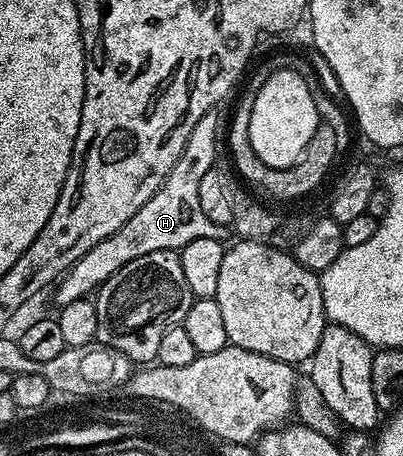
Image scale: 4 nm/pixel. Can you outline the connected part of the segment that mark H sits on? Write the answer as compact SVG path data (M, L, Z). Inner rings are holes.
M211 112L196 120L196 128L188 135L188 144L184 144L184 152L176 160L172 172L160 184L158 191L143 204L116 232L100 240L100 244L87 246L84 253L79 254L76 261L71 262L54 290L55 307L61 308L72 304L77 298L90 298L106 281L124 264L132 264L132 260L140 260L140 256L148 256L148 252L161 250L181 251L183 246L192 244L192 240L201 238L225 239L227 227L212 224L208 216L204 216L204 208L200 208L200 176L208 172L220 147L218 141L217 113Z

